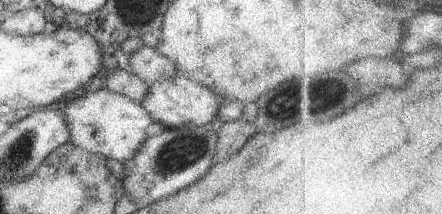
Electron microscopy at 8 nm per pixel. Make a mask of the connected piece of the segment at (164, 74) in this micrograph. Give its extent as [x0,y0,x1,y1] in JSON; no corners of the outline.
[129,45,179,84]

